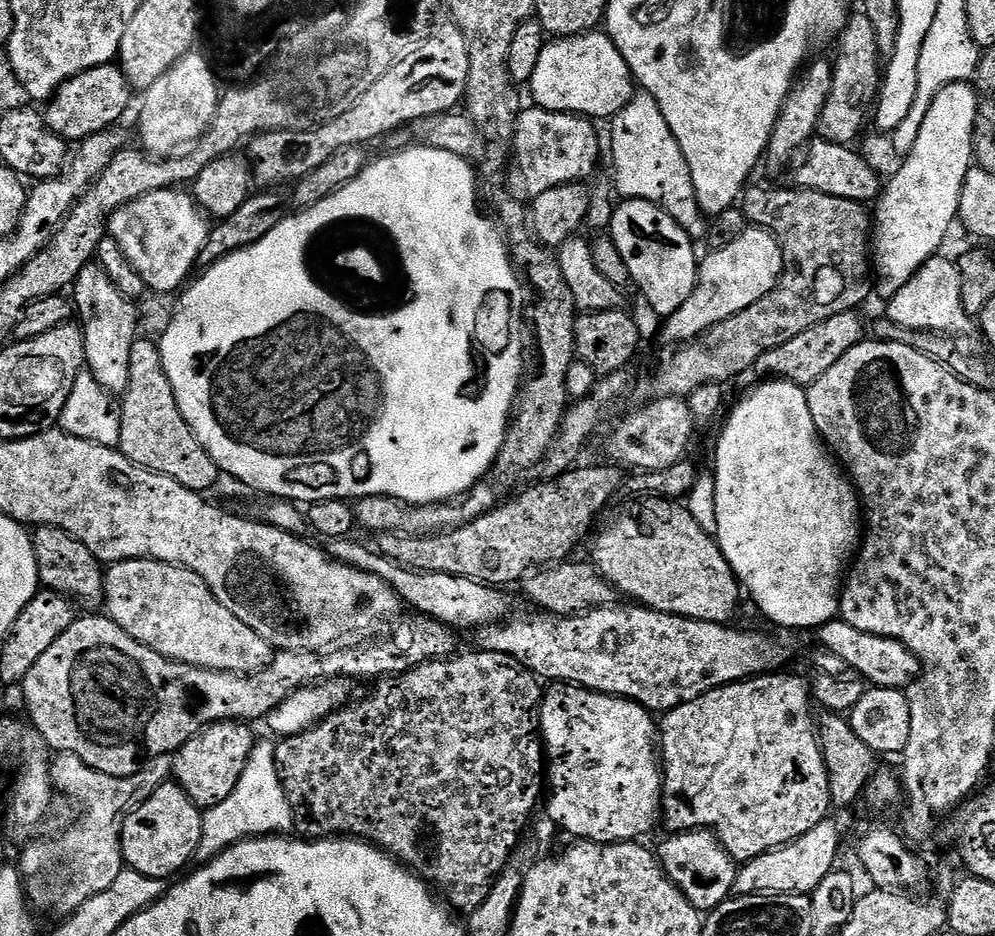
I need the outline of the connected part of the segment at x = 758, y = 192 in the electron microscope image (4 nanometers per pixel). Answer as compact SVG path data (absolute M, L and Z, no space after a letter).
M795 186L788 188L752 188L745 187L738 207L748 219L749 225L765 228L780 244L784 259L784 273L780 280L754 306L746 306L738 314L718 322L710 330L703 332L697 340L681 343L673 352L668 352L660 360L656 368L656 392L662 396L679 396L687 398L698 386L707 384L727 385L735 381L746 366L754 366L766 350L774 350L774 346L782 346L782 342L790 342L802 330L810 330L810 326L818 326L818 322L826 322L834 318L834 314L842 314L859 309L860 303L874 288L870 283L870 216L864 213L863 203L834 198L830 194L822 194L814 190L806 190Z

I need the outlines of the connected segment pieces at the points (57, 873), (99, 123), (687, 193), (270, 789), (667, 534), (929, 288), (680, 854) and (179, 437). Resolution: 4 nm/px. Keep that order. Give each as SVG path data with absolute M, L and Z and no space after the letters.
M69 752L53 755L51 761L53 789L59 795L61 792L64 796L73 796L78 803L84 804L84 813L81 814L80 821L73 828L66 829L61 836L56 836L53 840L36 838L25 843L24 853L20 856L20 864L18 863L18 871L24 877L24 891L28 903L37 913L45 912L48 916L67 918L78 910L78 906L82 906L82 902L94 898L94 894L102 894L102 890L107 890L114 882L114 878L118 878L118 874L126 866L120 845L124 817L142 802L146 802L146 798L150 798L150 794L154 794L154 790L158 790L160 784L169 783L172 776L172 756L153 756L139 772L135 772L132 776L102 774L86 766L82 758L74 758L74 754Z
M119 63L103 64L72 77L47 101L42 115L54 134L66 141L79 142L99 132L107 132L124 116L134 95Z
M637 91L632 101L618 115L611 117L611 124L613 168L611 171L614 173L615 195L624 200L645 200L657 204L662 211L670 214L670 218L674 218L674 222L678 222L678 226L682 226L682 230L686 230L686 234L691 236L693 241L703 241L707 237L710 220L698 206L694 178L690 178L690 166L686 166L682 146L678 146L674 134L670 134L670 126L666 126L666 118L662 118L658 102L654 102L654 98L648 92Z
M261 739L246 762L246 770L242 770L242 778L238 778L238 786L234 786L234 794L230 794L226 802L204 812L202 842L198 856L201 861L207 862L240 840L288 834L293 828L290 802L282 790L282 782L276 769L276 744Z
M648 498L648 501L644 504L644 509L637 516L620 516L613 524L606 525L601 530L600 537L592 544L592 557L590 557L590 560L598 575L612 585L621 597L629 596L632 599L629 601L646 608L652 608L656 612L685 616L695 620L705 620L711 624L728 624L731 621L731 616L736 612L736 607L740 604L740 596L742 597L740 582L737 580L730 562L726 562L726 558L722 554L719 544L716 543L713 533L702 530L702 526L698 526L698 522L694 522L694 514L690 514L687 506L672 498Z
M944 254L932 256L924 263L922 267L914 274L914 278L910 278L906 282L906 286L902 286L902 290L898 290L898 294L894 294L894 298L887 301L886 319L894 322L898 326L910 329L911 332L939 332L941 336L949 338L957 338L956 336L964 336L968 331L973 331L973 317L968 316L962 310L961 300L961 282L960 269L957 261L947 260Z
M707 828L695 832L678 832L665 835L658 847L658 859L664 877L670 881L693 906L707 914L733 895L732 887L738 871L737 861L725 850L716 833Z
M137 338L134 342L130 352L130 382L128 389L122 393L119 409L122 430L118 451L126 458L130 458L130 462L134 462L139 468L162 474L166 478L174 478L174 482L201 494L208 494L208 491L215 486L216 479L221 479L222 473L214 458L206 454L202 442L198 442L194 430L190 430L186 418L182 418L182 410L178 410L178 402L174 398L170 378L166 378L166 370L162 366L159 347L153 341L151 344L144 338Z

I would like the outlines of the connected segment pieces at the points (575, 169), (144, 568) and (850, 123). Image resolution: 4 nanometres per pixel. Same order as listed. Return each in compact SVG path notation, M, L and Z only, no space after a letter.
M539 106L531 107L521 111L512 139L514 168L520 171L528 187L529 197L535 198L563 184L587 181L597 171L596 163L600 160L600 136L595 128L597 125L591 119L571 112L547 112Z
M123 560L111 565L104 577L103 607L108 619L126 630L130 638L142 642L142 646L162 654L168 660L237 674L262 672L267 664L272 663L272 645L254 634L254 630L250 630L246 622L234 618L234 614L230 614L230 610L226 610L226 606L222 606L222 602L214 598L206 582L202 582L202 578L194 574L194 570L186 570L177 564L167 564L161 560Z
M856 10L849 15L848 23L844 25L843 32L838 37L840 44L840 57L834 60L832 69L832 89L824 107L824 113L820 116L820 128L823 139L835 144L851 145L852 139L864 128L864 119L869 119L870 109L873 107L880 90L882 79L882 57L878 50L878 40L874 34L874 26L870 26L870 18L866 18L863 11Z

